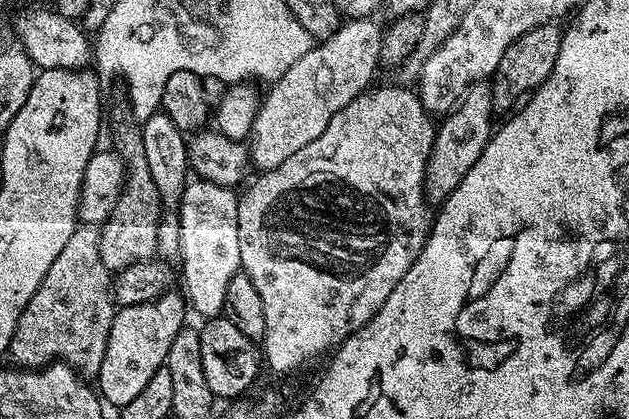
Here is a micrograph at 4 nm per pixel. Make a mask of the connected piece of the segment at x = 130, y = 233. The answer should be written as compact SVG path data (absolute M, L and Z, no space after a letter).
M137 126L126 127L122 131L126 139L116 146L117 154L124 160L126 182L122 188L122 196L118 199L116 209L101 224L100 261L112 273L128 269L140 261L155 258L158 250L158 234L162 220L163 205L160 201L160 189L156 189L156 181L152 181L152 173L148 169L148 161L142 148L142 132Z

